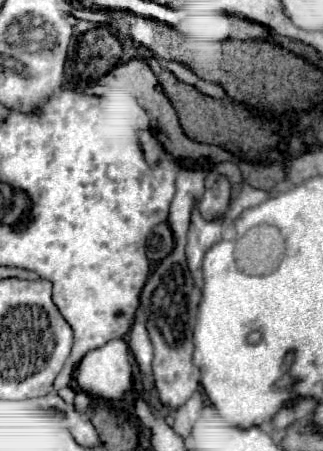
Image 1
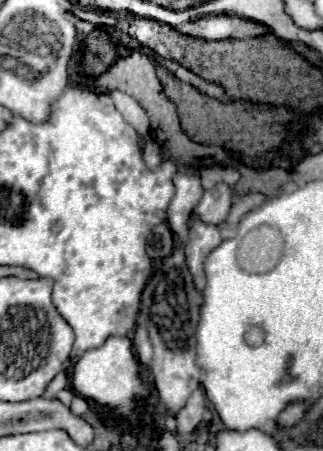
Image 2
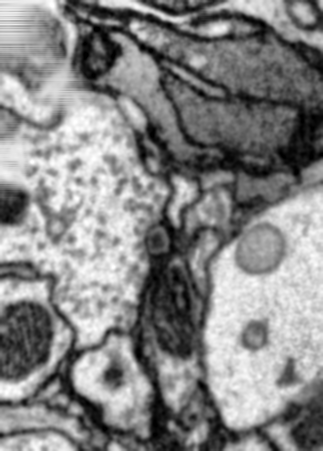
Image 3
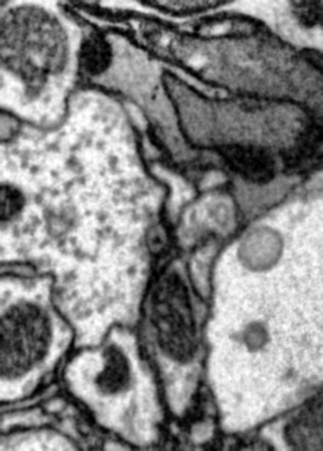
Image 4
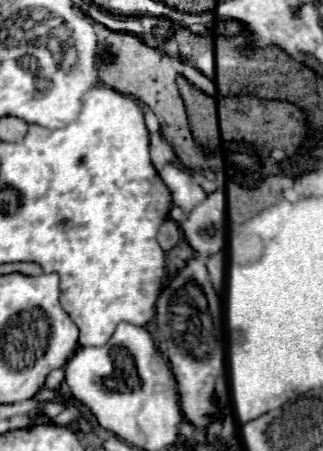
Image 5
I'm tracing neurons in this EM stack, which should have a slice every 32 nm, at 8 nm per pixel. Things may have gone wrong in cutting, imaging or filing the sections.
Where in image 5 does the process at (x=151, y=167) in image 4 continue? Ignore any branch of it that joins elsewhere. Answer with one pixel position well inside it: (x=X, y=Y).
(x=187, y=192)

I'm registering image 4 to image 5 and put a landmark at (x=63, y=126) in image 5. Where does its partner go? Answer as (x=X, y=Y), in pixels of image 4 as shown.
(x=55, y=126)

